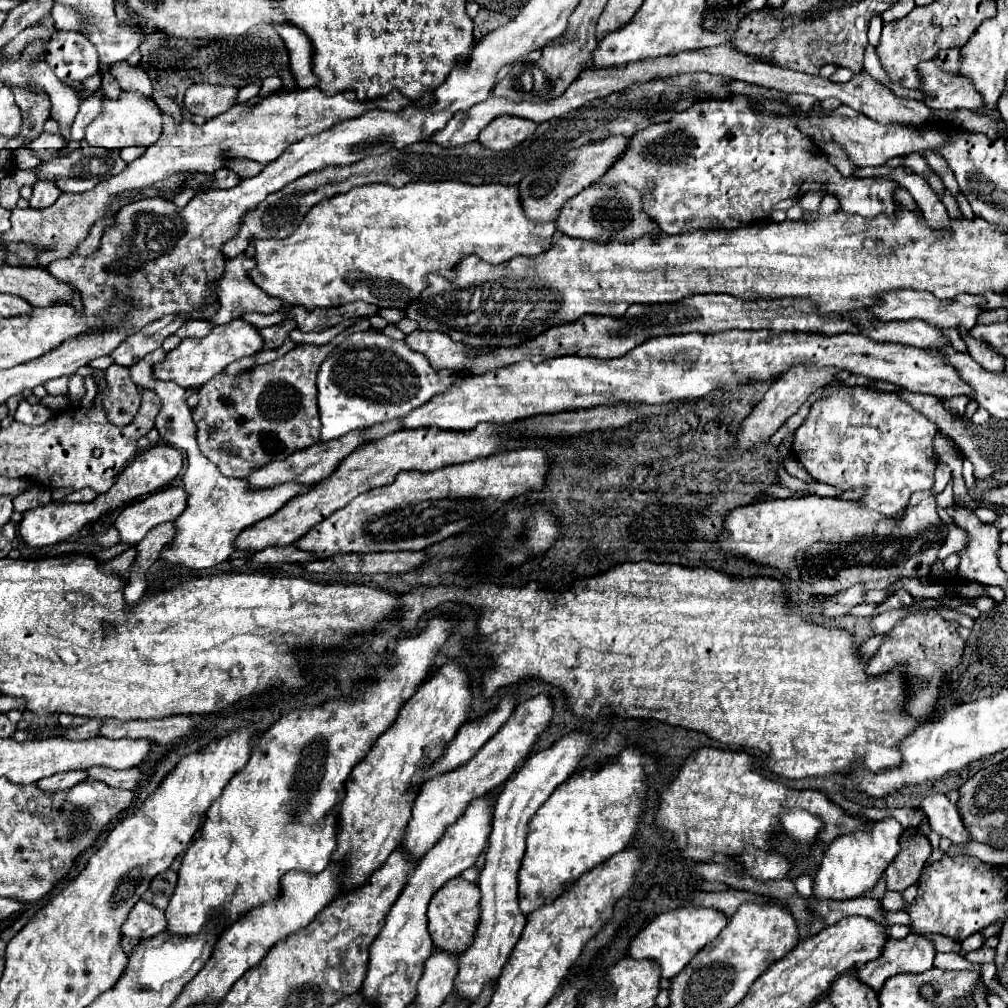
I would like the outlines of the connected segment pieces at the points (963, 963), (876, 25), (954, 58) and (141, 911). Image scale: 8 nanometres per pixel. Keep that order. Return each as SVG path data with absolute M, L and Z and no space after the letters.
M938 952L934 958L934 967L943 970L970 970L981 971L978 963L971 963L964 957L954 953L940 953Z
M874 16L872 20L870 20L870 28L868 28L868 42L872 44L872 46L878 46L878 42L880 42L880 30L882 30L882 18L880 16Z
M940 50L940 54L936 54L934 62L940 66L942 72L956 72L956 66L960 62L960 50Z
M140 900L128 920L122 926L122 934L128 938L152 938L156 934L160 934L162 930L166 930L166 916L162 910L158 910L156 906Z

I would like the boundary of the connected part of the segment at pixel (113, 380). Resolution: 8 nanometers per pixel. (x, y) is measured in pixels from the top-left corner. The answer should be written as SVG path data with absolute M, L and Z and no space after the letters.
M113 364L105 370L108 394L102 396L106 418L116 426L126 426L134 420L140 408L140 392L132 382L129 368Z

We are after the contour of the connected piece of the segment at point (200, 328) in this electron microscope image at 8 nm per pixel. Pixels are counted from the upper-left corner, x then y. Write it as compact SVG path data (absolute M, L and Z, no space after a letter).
M188 320L188 322L184 322L180 328L178 328L178 332L176 332L176 336L178 338L202 338L204 334L208 334L212 330L212 324L208 322L208 320Z

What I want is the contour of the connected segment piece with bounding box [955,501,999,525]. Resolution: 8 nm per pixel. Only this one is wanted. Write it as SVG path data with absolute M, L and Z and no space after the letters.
M958 501L955 502L958 506L962 506L963 508L968 508L968 510L972 511L973 513L975 513L978 518L987 524L993 524L999 517L999 515L991 508L987 507L987 506L982 506L981 508L977 508L975 510L969 508L968 506L966 506L966 504L964 504L962 501Z

